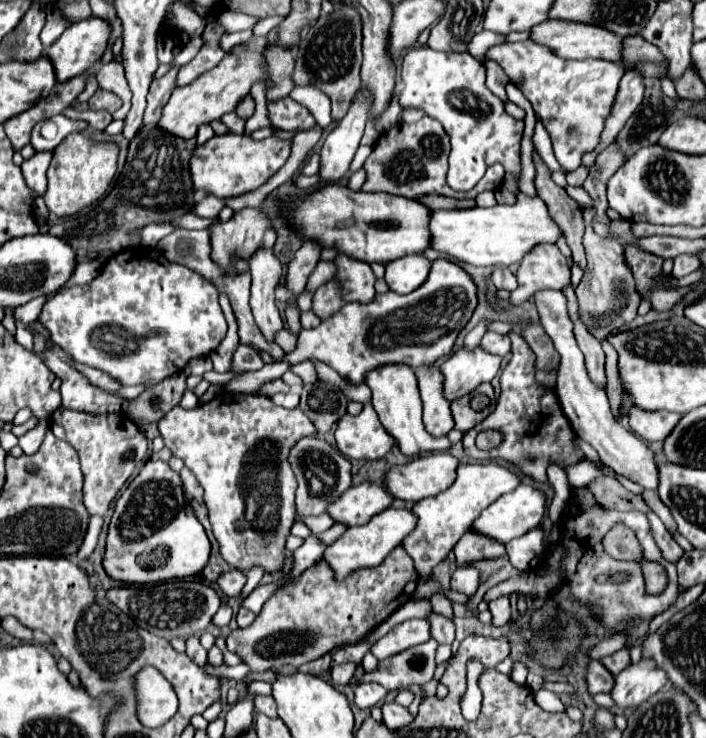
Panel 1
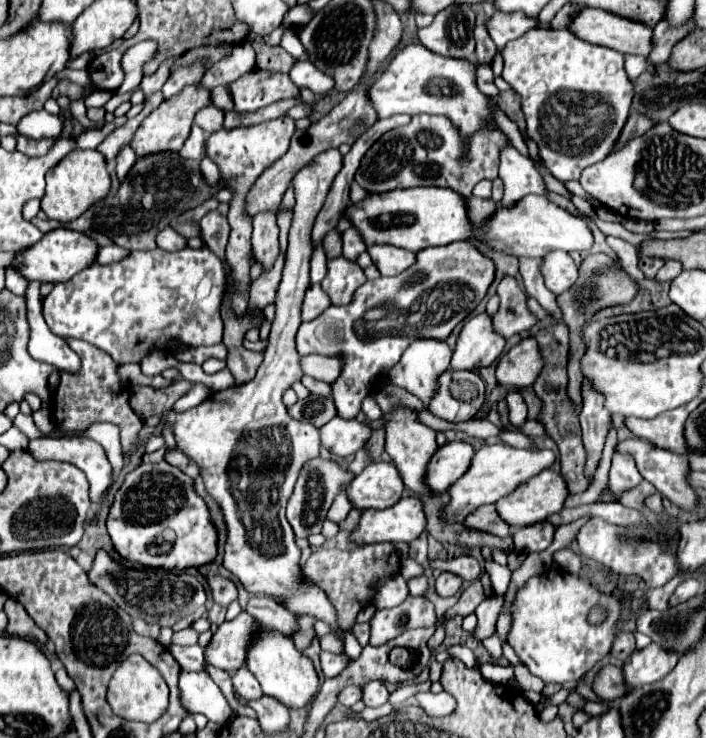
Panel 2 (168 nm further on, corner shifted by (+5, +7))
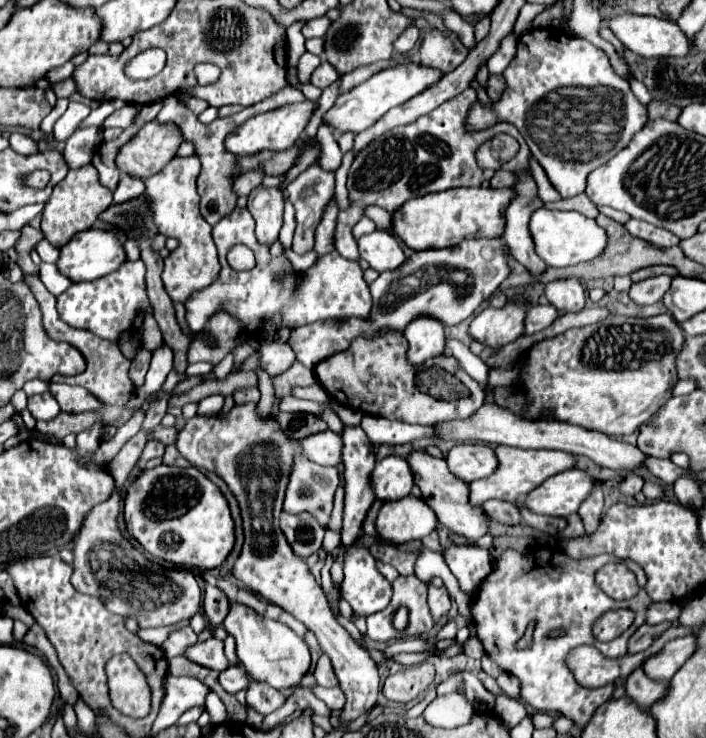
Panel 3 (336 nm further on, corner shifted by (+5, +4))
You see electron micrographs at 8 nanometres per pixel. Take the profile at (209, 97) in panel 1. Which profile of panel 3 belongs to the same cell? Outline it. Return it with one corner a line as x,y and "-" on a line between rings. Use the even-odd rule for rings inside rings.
150,121
120,147
116,167
132,177
148,179
160,173
160,169
164,169
164,165
176,157
180,143
182,135
178,127

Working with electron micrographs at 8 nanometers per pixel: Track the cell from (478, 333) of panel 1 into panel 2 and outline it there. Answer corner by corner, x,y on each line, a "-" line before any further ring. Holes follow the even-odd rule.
552,250
548,258
542,258
540,272
548,290
552,290
554,294
566,292
578,278
578,266
574,264
572,256
564,254
562,250

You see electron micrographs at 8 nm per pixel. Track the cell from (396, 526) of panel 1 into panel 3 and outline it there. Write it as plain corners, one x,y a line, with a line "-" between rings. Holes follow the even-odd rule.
406,495
384,503
376,519
376,529
384,539
408,543
430,535
436,529
436,523
436,513
422,497

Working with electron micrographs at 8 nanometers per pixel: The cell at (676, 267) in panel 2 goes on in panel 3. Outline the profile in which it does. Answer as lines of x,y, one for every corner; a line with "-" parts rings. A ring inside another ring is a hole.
658,275
658,277
644,279
644,281
632,283
628,295
636,305
642,305
642,307
644,305
654,305
654,303
662,301
664,293
670,289
670,281
672,281
672,277
668,277
668,275

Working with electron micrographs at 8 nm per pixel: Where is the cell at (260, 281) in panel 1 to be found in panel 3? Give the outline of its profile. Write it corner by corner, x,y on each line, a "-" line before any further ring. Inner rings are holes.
258,185
248,195
248,211
256,221
256,237
260,243
274,243
282,227
286,195
282,189

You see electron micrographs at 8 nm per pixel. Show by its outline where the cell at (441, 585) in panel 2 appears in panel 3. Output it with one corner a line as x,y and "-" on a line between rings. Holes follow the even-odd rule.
428,587
428,605
434,621
440,621
450,611
450,595
446,587

